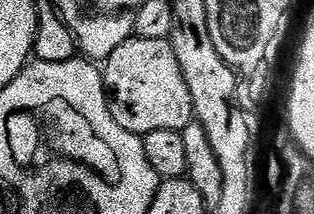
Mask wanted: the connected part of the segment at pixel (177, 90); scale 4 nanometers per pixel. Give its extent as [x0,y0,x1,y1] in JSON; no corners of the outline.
[103,37,194,137]

